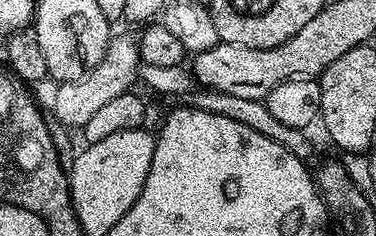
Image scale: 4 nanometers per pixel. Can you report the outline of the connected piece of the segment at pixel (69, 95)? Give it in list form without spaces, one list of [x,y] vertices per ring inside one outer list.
[[[114,34],[109,41],[109,48],[103,53],[103,61],[95,65],[83,77],[75,81],[67,81],[60,84],[53,95],[53,106],[51,112],[68,129],[84,129],[87,121],[91,121],[94,115],[102,105],[107,105],[113,98],[119,97],[127,90],[130,90],[139,79],[141,70],[141,58],[139,57],[138,36],[117,35]]]

